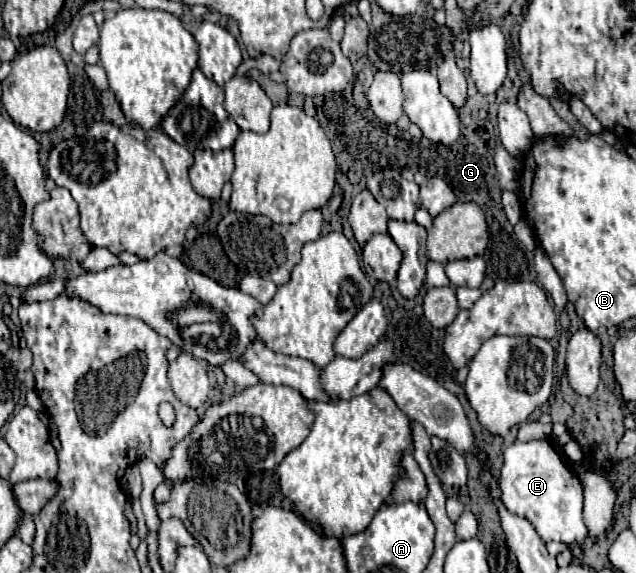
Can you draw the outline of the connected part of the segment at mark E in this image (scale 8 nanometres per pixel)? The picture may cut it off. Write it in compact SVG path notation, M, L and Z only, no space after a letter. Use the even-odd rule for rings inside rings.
M515 440L513 446L509 446L503 452L503 468L501 468L501 478L499 478L499 486L501 486L501 500L505 502L507 510L519 516L525 516L537 530L537 534L541 536L543 542L563 542L567 546L575 546L575 544L583 544L585 538L589 536L589 530L583 522L583 486L579 482L579 478L569 470L569 466L563 462L561 454L551 446L549 440L533 440L533 442L519 442Z

